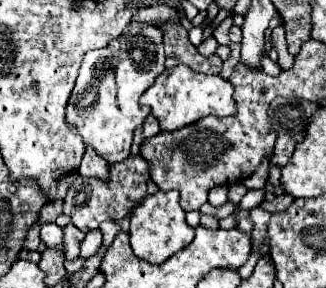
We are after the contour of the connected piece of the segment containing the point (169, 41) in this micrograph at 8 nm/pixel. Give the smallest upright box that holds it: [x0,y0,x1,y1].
[156,23,222,75]

